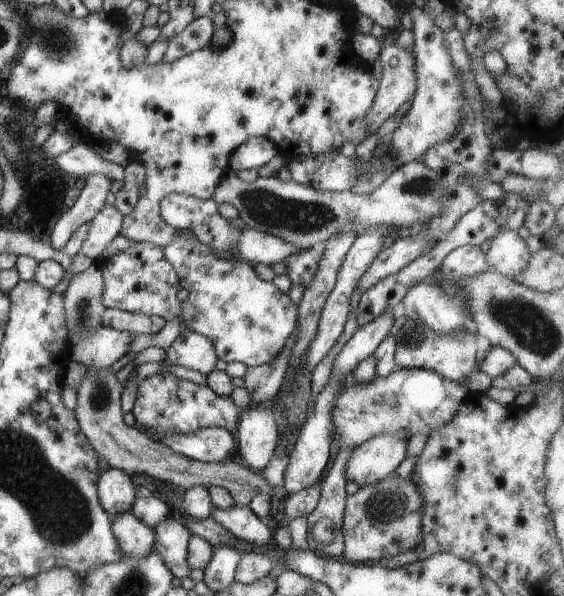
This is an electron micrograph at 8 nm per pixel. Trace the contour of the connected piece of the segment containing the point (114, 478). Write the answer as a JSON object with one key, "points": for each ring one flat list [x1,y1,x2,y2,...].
{"points":[[121,469,102,471,97,481,101,506,111,515,129,513,135,502,135,484]]}

